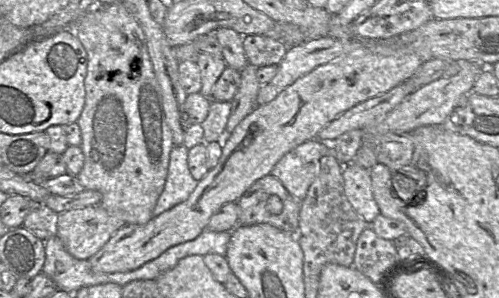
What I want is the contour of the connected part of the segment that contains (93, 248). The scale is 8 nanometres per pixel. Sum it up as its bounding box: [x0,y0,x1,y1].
[56,205,126,260]

